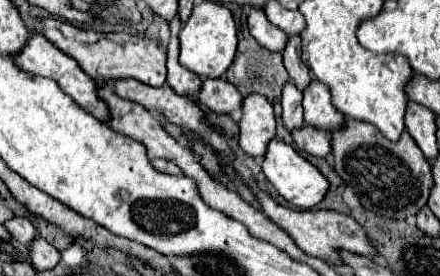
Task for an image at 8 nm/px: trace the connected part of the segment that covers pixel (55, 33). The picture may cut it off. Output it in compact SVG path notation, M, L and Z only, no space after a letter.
M37 18L37 26L33 26L31 30L43 34L49 42L53 42L57 48L61 48L67 56L77 60L77 64L83 68L83 72L99 84L121 80L121 78L135 78L149 86L161 86L167 78L167 68L165 68L167 56L157 46L155 40L131 36L125 32L99 34L99 32L91 32L91 30L81 30L65 20L59 22L55 18Z

